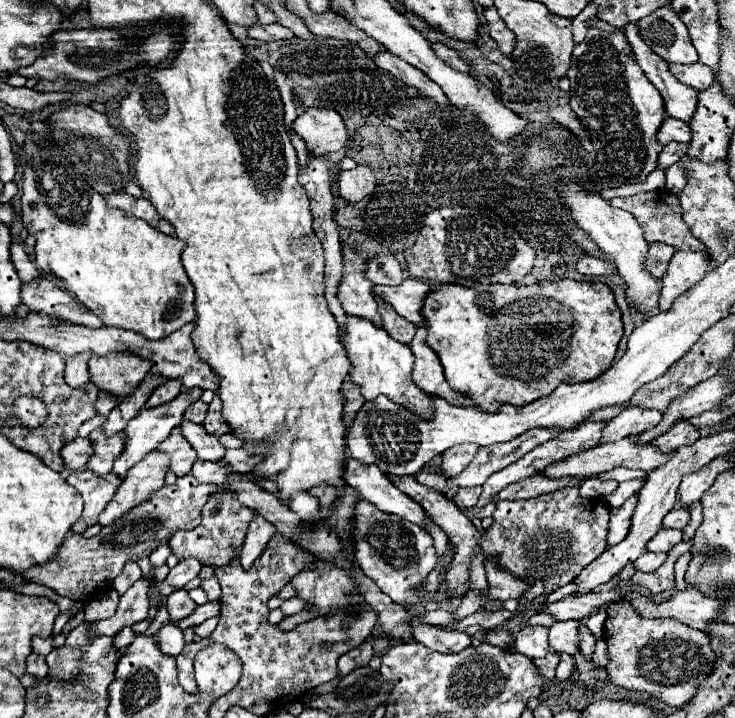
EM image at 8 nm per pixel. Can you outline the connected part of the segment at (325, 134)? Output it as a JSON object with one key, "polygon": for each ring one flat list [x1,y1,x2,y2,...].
{"polygon":[[308,108,294,122,294,132,306,140,308,152,330,154,346,146,348,130,344,118,332,108]]}

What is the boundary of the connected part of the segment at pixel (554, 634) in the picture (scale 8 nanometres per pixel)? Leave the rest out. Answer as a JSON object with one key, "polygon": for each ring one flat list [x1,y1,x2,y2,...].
{"polygon":[[554,622,550,626,550,650,574,654,578,650,578,626,576,622]]}

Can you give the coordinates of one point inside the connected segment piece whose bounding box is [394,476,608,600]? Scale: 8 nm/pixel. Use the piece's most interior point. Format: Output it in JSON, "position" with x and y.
{"position":[546,541]}

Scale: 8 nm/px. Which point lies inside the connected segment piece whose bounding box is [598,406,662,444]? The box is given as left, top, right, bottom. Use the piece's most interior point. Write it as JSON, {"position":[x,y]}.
{"position":[634,420]}

